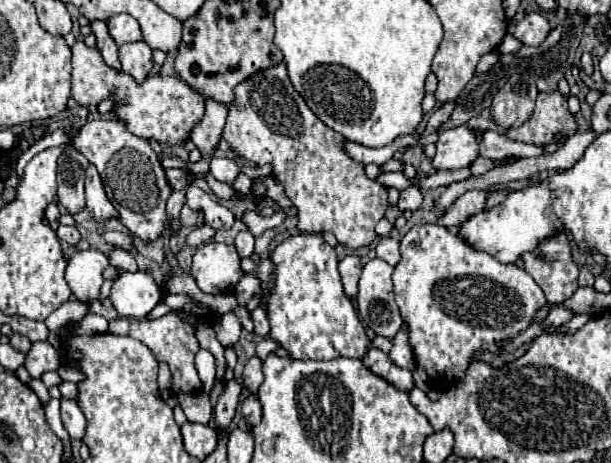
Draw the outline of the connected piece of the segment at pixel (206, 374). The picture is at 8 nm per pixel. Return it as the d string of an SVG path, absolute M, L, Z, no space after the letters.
M200 349L196 353L196 369L198 369L198 375L202 379L202 389L204 393L210 393L212 387L214 387L214 375L216 375L216 359L210 351L206 349Z

